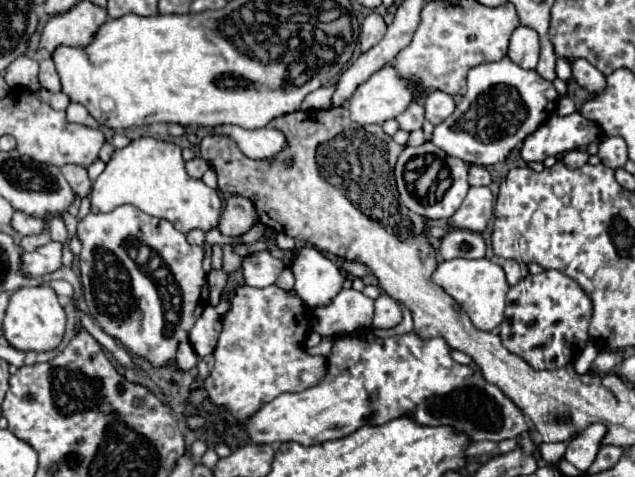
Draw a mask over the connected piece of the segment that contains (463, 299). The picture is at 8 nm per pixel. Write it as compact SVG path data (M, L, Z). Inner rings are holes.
M450 259L442 261L438 269L434 271L434 281L462 307L462 311L470 317L474 327L480 331L492 331L502 323L504 317L504 305L506 305L506 293L508 283L504 269L490 261L490 259Z

